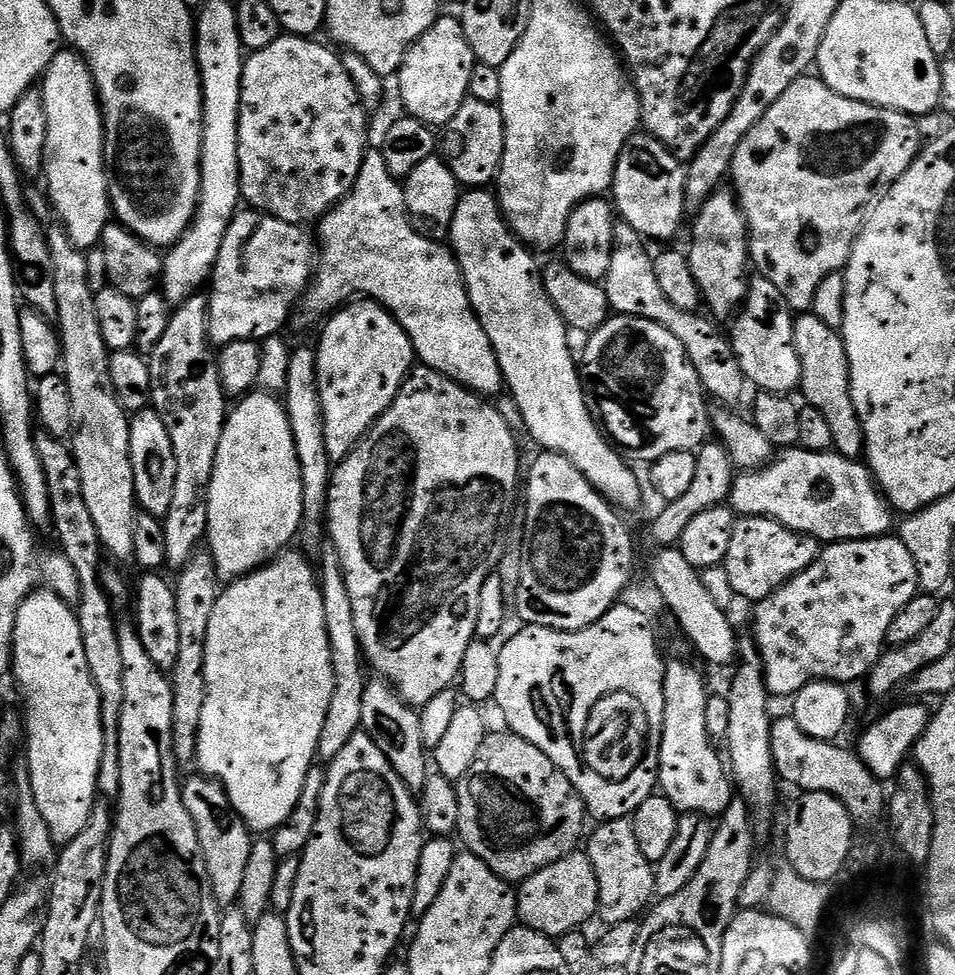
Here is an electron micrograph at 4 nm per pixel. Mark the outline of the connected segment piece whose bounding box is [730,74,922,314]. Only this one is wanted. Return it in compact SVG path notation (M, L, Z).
M805 74L794 81L790 90L786 90L786 94L782 94L782 98L778 98L778 102L774 102L774 106L770 106L766 114L762 114L762 122L758 122L758 126L754 126L754 130L750 130L750 134L742 138L738 151L734 154L730 180L731 183L736 183L734 195L744 210L744 217L748 219L750 260L759 275L765 276L767 280L774 282L774 286L778 286L778 290L782 290L782 298L786 298L793 313L807 313L811 309L815 295L818 294L818 288L822 286L822 280L830 274L841 271L847 265L852 253L852 244L856 241L856 233L860 231L859 222L865 213L864 206L867 200L873 199L893 176L900 173L900 169L908 164L908 160L919 154L921 147L922 137L917 117L908 116L905 112L898 110L883 108L877 104L867 104L846 98L830 90L830 86L826 86L816 74Z

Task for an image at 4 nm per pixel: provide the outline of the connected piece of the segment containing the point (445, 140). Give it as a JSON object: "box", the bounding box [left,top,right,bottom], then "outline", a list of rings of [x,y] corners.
{"box":[438,99,506,189],"outline":[[[467,99],[458,106],[458,114],[450,118],[438,136],[438,156],[452,176],[460,184],[468,184],[469,189],[484,188],[497,179],[506,146],[506,125],[499,104],[478,102]]]}

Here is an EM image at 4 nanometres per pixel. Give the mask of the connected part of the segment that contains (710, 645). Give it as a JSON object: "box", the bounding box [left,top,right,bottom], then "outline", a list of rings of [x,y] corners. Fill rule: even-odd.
{"box":[650,547,738,665],"outline":[[[677,547],[659,549],[650,566],[650,574],[666,607],[680,623],[684,636],[712,664],[731,665],[738,656],[738,635],[728,621],[729,613],[714,602],[710,590],[702,582],[699,569],[690,566]]]}

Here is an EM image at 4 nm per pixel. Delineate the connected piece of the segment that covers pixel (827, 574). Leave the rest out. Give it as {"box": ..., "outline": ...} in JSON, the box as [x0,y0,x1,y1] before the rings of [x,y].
{"box":[754,534,920,698],"outline":[[[889,534],[875,536],[869,540],[838,540],[825,543],[821,547],[820,557],[809,568],[802,574],[798,574],[793,580],[787,580],[773,596],[761,600],[755,605],[756,636],[754,635],[754,643],[759,648],[764,661],[764,681],[768,686],[769,693],[773,697],[788,696],[787,698],[792,698],[797,692],[801,692],[807,684],[813,684],[815,680],[829,680],[845,686],[852,686],[855,680],[863,681],[873,666],[879,662],[882,649],[888,644],[890,622],[894,622],[894,618],[898,618],[898,610],[902,610],[902,606],[906,606],[906,602],[914,599],[920,591],[918,566],[915,565],[913,555],[906,548],[905,542],[900,540],[899,535]]]}

